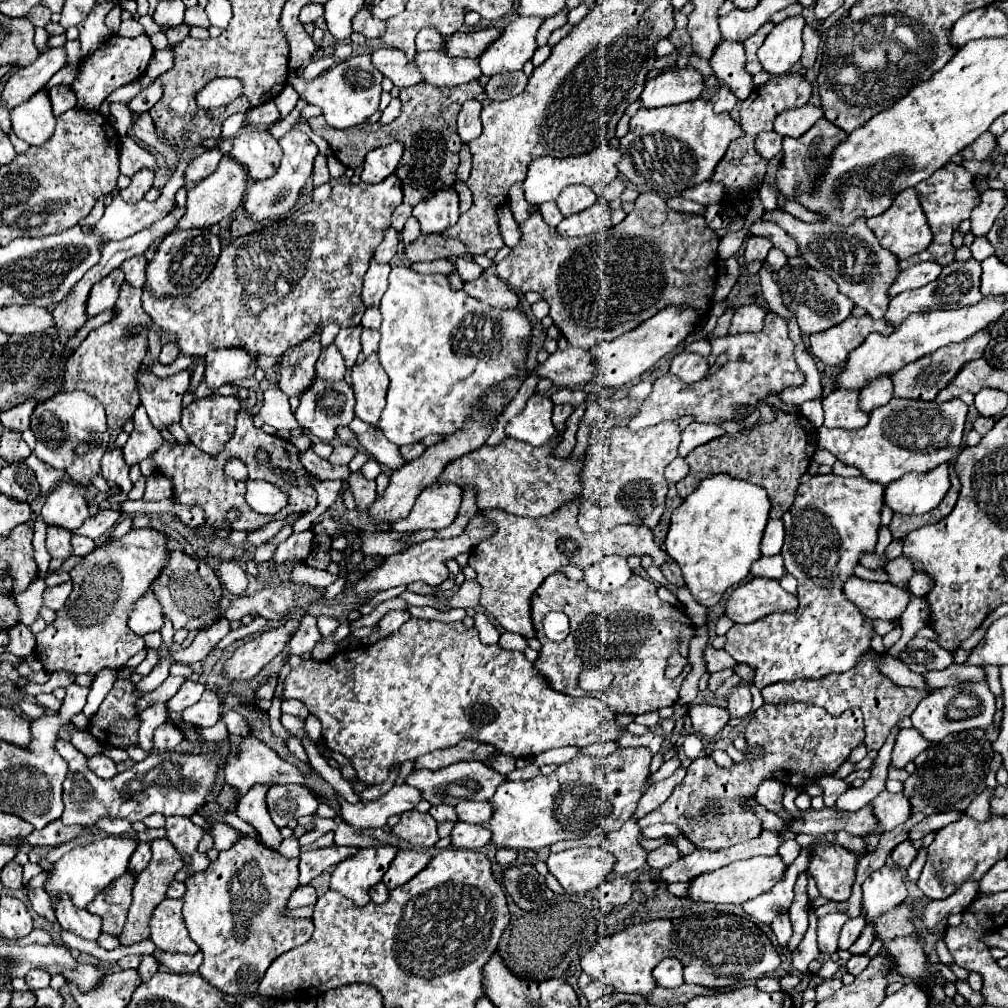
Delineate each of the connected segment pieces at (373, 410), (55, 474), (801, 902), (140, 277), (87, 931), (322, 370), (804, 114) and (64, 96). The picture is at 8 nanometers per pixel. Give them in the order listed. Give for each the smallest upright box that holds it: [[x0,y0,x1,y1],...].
[[352,353,390,427],[26,453,64,495],[788,873,808,951],[120,255,146,287],[56,899,102,941],[316,345,346,381],[774,103,824,137],[50,85,76,115]]

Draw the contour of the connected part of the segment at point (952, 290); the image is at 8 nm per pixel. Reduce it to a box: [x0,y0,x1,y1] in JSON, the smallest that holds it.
[886,257,982,325]

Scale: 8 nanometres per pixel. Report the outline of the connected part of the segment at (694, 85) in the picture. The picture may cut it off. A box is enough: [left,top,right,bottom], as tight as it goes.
[640,67,704,109]

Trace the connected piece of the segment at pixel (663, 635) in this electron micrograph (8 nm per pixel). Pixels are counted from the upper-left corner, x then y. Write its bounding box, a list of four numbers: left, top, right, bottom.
[532,573,694,715]

